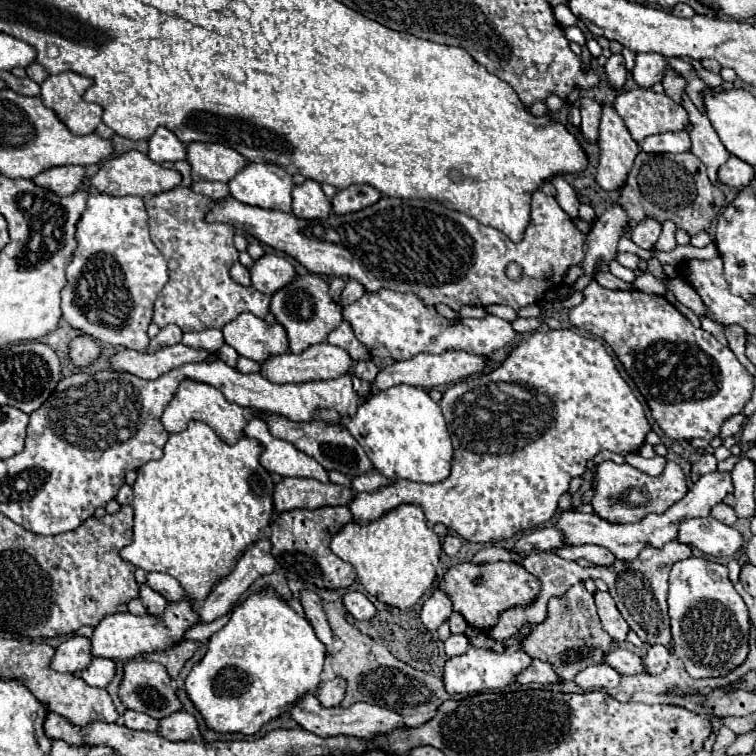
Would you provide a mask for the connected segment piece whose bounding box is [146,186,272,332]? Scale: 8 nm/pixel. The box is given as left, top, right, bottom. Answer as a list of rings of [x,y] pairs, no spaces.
[[[184,186],[146,198],[150,236],[166,258],[170,276],[154,302],[152,322],[160,328],[176,324],[182,332],[200,332],[206,328],[224,328],[242,312],[252,312],[258,318],[270,312],[270,294],[260,294],[252,286],[240,286],[230,278],[230,268],[238,262],[238,250],[232,242],[234,228],[222,222],[206,222],[206,214],[212,208],[214,200]]]

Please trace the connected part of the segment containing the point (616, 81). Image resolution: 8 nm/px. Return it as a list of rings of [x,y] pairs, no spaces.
[[[612,54],[604,66],[606,70],[606,76],[608,76],[608,82],[610,86],[616,86],[616,88],[622,88],[624,82],[626,82],[626,64],[624,64],[624,56],[622,54]]]

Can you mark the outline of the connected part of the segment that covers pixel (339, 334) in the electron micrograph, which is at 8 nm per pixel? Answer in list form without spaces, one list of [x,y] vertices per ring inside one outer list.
[[[342,322],[336,330],[332,330],[328,334],[328,342],[334,346],[342,346],[354,360],[370,360],[370,352],[368,346],[364,346],[356,336],[354,330],[350,326],[350,322]]]

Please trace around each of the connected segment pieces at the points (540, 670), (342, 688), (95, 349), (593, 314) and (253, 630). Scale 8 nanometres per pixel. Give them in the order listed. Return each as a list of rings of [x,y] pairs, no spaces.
[[[534,660],[522,674],[518,674],[516,682],[526,684],[526,682],[538,682],[538,684],[554,684],[560,682],[560,676],[556,670],[550,666],[550,662],[544,660]]]
[[[334,678],[330,682],[326,682],[320,690],[318,690],[318,700],[322,706],[340,706],[340,702],[344,700],[346,694],[346,680],[344,678]]]
[[[76,336],[70,342],[70,360],[76,368],[86,368],[94,364],[102,354],[102,348],[92,336]]]
[[[596,280],[584,290],[584,302],[570,310],[570,322],[596,338],[602,338],[612,346],[612,350],[622,360],[626,372],[636,382],[638,390],[646,398],[654,420],[662,432],[672,440],[706,438],[712,440],[720,434],[720,426],[742,412],[746,402],[754,392],[752,374],[738,362],[730,348],[724,348],[710,332],[694,328],[688,318],[684,318],[664,296],[644,294],[638,290],[608,290]]]
[[[270,586],[248,596],[232,610],[228,624],[210,636],[206,656],[186,678],[186,692],[202,712],[208,728],[216,732],[256,734],[270,720],[286,714],[302,696],[316,692],[324,670],[326,646],[318,640],[312,624],[298,616],[288,602]]]

